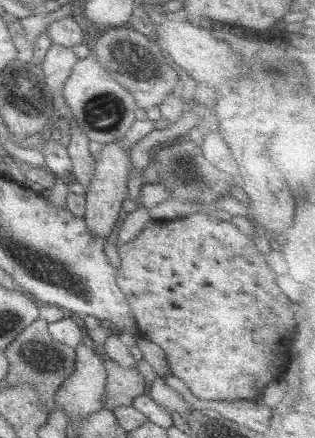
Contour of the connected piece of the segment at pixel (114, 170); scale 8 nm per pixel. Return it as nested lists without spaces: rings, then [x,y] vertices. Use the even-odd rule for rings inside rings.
[[[113,141],[102,145],[96,160],[97,164],[95,164],[91,183],[89,183],[89,188],[85,190],[85,208],[82,217],[89,232],[97,237],[107,238],[113,227],[119,223],[118,214],[121,209],[121,202],[125,200],[128,194],[126,187],[129,178],[127,164],[130,163],[130,159],[127,151],[117,141]]]

